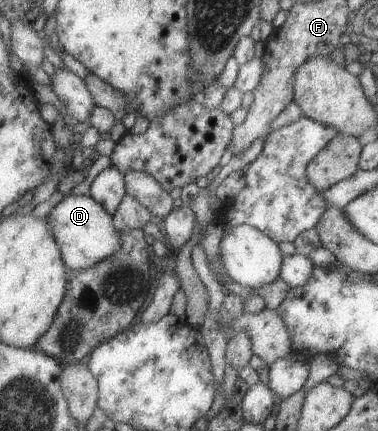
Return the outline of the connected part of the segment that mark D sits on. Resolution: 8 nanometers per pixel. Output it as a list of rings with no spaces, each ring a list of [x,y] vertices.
[[[64,196],[44,218],[58,246],[66,270],[87,270],[98,262],[112,257],[121,246],[119,232],[112,226],[112,216],[90,196]]]

